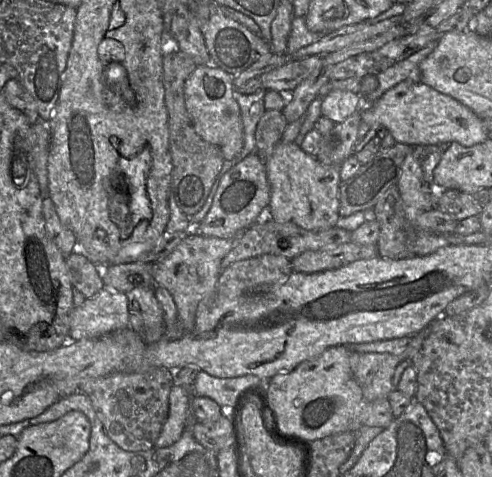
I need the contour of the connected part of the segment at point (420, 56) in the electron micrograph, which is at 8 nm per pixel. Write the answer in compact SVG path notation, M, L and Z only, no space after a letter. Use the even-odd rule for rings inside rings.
M437 41L430 42L427 46L417 51L416 53L410 55L409 57L395 63L392 67L388 68L385 71L382 71L377 74L378 79L378 87L377 89L371 93L370 95L364 97L359 93L359 96L362 97L363 106L367 106L369 103L373 103L378 100L387 90L391 89L395 85L400 82L411 80L413 82L420 82L421 80L421 71L420 71L420 63L430 55L437 46Z

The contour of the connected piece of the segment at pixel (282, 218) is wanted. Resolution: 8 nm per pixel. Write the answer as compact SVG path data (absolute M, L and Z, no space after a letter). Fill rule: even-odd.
M279 141L268 160L265 161L270 184L270 200L267 208L268 217L278 223L293 222L307 230L325 230L336 226L339 215L340 165L325 165L314 156L306 153L295 142Z

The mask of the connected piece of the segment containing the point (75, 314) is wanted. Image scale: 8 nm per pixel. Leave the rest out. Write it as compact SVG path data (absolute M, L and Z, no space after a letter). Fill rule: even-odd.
M103 287L99 292L75 306L70 313L69 337L72 340L94 338L129 326L130 309L126 293Z

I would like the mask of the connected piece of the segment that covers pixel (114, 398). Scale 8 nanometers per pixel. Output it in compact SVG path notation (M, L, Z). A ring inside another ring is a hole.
M155 367L144 372L113 372L90 378L79 390L90 398L107 435L123 450L142 451L154 447L169 413L169 394L175 370Z

